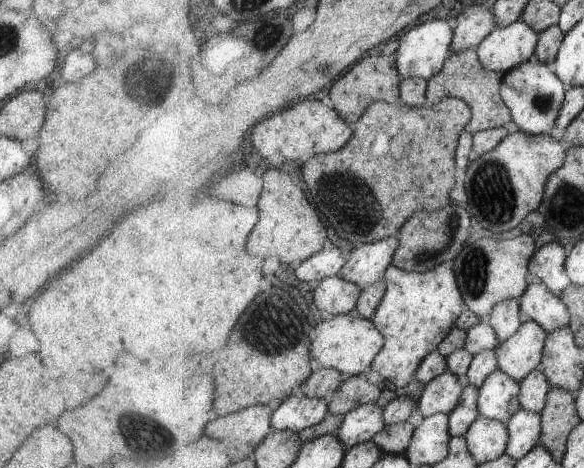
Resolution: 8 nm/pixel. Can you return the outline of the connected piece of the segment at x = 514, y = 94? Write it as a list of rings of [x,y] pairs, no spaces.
[[[534,56],[533,59],[505,73],[502,78],[501,96],[511,109],[514,123],[529,134],[552,133],[568,90],[565,83],[556,75],[553,66],[538,61]]]

